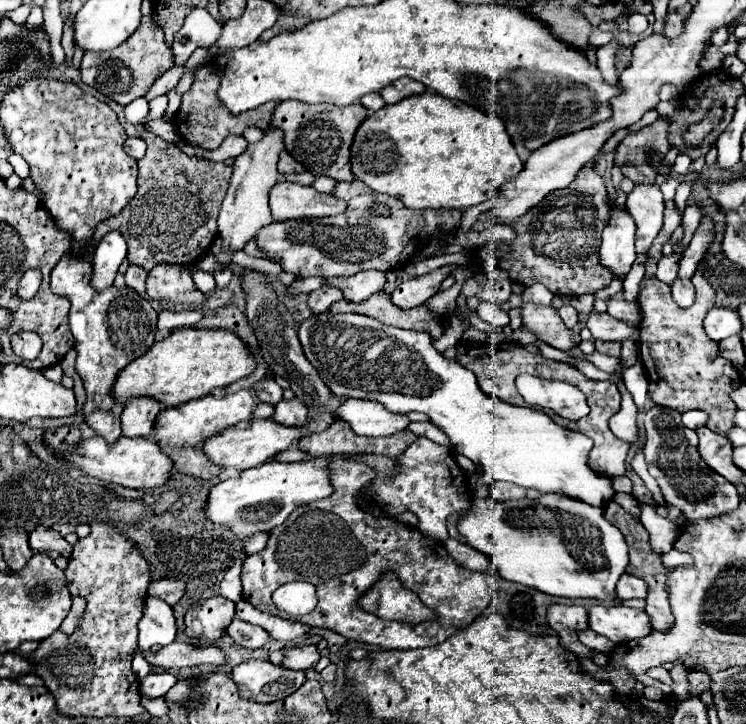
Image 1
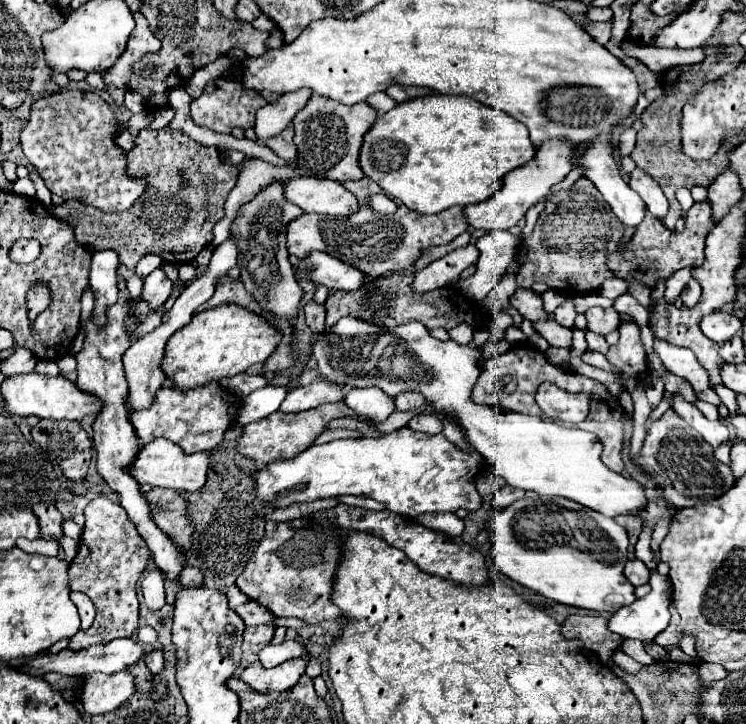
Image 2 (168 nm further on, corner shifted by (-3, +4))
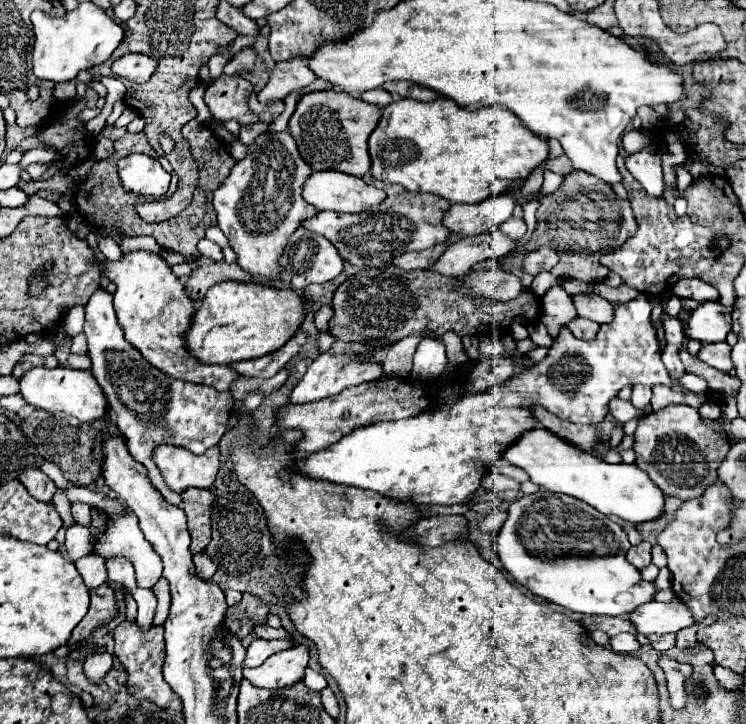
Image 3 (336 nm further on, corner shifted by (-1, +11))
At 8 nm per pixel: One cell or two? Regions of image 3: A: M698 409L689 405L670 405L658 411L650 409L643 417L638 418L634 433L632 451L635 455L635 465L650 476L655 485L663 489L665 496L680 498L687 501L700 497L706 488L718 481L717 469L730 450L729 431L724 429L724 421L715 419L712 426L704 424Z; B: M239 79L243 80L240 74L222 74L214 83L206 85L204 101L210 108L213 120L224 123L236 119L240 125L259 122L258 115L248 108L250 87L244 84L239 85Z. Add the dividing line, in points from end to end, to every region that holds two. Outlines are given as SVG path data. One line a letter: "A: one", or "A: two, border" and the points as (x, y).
A: one
B: one

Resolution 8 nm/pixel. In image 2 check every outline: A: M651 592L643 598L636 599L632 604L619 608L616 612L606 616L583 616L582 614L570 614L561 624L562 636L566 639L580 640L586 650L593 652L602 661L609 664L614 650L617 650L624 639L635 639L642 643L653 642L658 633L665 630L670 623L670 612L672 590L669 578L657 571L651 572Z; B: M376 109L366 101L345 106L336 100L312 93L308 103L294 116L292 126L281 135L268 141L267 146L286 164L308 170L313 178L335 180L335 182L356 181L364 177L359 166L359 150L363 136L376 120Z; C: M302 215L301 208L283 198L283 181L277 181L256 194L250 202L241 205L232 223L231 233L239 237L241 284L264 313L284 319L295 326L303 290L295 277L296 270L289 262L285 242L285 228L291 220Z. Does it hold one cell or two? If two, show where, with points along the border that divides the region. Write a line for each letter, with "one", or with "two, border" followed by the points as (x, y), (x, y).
A: two, border (608, 616), (606, 625), (624, 638)
B: two, border (292, 126), (294, 133), (293, 141), (296, 146), (295, 164)
C: one

